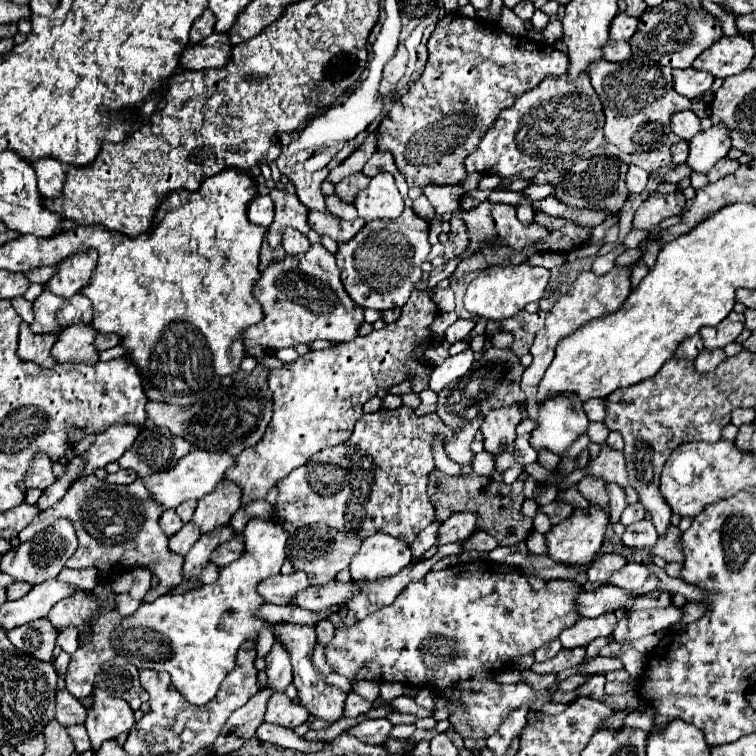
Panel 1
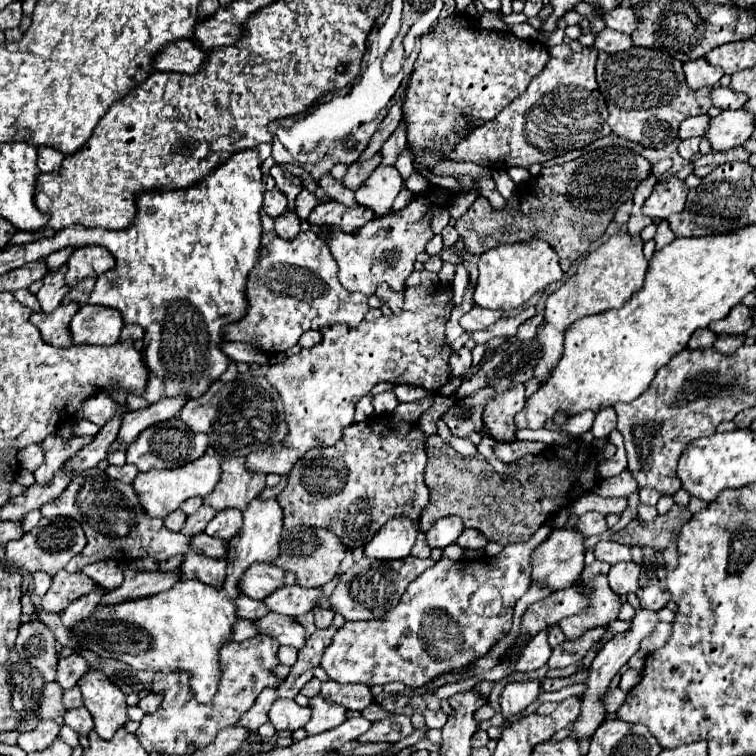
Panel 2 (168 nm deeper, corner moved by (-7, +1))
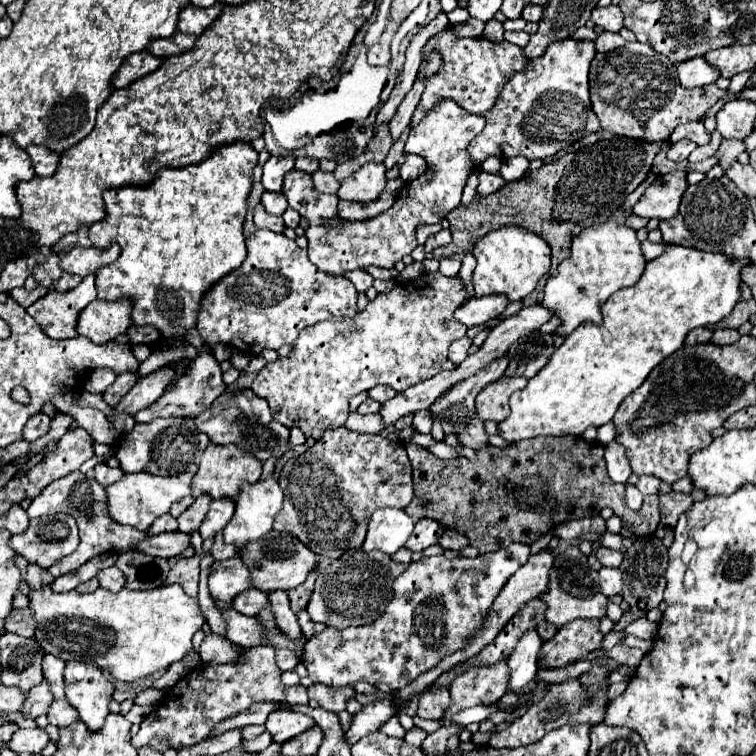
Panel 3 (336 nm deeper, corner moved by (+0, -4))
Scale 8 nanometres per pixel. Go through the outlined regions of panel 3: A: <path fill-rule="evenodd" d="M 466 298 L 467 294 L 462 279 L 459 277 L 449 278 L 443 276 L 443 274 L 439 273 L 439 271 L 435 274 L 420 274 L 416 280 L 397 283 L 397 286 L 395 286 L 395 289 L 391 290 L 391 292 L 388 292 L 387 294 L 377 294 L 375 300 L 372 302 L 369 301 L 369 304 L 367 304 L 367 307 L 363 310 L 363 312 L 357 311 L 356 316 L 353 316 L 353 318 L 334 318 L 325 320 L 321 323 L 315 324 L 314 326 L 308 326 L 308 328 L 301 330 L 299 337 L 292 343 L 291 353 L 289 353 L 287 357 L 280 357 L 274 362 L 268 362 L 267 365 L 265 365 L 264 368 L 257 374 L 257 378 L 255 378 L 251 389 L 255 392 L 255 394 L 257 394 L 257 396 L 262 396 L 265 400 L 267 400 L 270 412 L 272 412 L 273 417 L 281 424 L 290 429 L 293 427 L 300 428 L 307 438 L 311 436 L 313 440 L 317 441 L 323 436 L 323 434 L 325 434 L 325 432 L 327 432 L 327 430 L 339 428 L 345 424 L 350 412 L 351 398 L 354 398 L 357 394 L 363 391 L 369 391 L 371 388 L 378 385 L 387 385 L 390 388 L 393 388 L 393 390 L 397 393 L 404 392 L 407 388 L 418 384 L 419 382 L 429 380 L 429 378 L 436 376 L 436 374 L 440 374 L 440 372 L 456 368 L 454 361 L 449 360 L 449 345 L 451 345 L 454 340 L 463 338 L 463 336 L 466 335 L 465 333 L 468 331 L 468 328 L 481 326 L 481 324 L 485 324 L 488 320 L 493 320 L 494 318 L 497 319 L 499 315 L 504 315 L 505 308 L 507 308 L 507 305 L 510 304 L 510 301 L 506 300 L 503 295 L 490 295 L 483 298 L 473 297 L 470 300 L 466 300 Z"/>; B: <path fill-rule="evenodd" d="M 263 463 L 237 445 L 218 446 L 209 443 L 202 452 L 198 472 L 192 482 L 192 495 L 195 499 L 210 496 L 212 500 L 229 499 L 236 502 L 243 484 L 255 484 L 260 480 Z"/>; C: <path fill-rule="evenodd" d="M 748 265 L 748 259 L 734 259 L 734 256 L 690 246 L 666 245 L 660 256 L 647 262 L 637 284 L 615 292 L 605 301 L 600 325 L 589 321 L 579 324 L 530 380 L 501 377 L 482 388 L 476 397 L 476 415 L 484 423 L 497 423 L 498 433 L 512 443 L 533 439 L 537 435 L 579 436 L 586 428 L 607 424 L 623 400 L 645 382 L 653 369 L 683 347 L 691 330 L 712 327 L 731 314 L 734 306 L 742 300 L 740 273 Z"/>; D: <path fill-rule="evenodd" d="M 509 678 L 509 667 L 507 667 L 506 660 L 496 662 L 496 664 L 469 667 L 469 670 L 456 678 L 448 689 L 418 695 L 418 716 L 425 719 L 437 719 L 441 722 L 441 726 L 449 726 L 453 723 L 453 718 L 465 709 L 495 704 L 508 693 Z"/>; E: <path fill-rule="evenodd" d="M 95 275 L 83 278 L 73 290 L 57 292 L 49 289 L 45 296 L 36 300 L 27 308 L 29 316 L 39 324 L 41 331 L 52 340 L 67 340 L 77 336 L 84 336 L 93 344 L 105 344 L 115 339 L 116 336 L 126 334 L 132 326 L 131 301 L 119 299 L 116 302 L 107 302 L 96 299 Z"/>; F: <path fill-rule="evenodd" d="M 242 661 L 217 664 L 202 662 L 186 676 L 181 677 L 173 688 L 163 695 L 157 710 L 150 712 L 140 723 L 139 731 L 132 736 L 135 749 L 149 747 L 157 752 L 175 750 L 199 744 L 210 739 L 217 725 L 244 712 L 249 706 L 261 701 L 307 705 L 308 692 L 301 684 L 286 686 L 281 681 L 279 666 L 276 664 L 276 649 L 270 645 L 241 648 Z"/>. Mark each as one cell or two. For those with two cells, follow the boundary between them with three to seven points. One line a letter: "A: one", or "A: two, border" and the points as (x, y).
A: two, border (466, 301), (454, 311), (453, 316), (467, 328)
B: one
C: two, border (528, 381), (523, 388), (515, 391), (509, 397), (510, 411), (499, 424)
D: two, border (448, 688), (449, 704), (440, 717), (440, 721)
E: two, border (95, 299), (77, 317), (75, 328), (78, 335)
F: one

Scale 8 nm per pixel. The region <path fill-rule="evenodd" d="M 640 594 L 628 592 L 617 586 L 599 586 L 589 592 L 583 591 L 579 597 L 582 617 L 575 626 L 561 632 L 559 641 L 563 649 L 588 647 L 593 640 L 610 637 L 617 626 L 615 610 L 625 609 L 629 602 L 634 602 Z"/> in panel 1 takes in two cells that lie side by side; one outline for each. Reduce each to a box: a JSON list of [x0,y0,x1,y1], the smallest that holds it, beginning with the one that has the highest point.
[[579,586,640,618],[558,612,617,649]]

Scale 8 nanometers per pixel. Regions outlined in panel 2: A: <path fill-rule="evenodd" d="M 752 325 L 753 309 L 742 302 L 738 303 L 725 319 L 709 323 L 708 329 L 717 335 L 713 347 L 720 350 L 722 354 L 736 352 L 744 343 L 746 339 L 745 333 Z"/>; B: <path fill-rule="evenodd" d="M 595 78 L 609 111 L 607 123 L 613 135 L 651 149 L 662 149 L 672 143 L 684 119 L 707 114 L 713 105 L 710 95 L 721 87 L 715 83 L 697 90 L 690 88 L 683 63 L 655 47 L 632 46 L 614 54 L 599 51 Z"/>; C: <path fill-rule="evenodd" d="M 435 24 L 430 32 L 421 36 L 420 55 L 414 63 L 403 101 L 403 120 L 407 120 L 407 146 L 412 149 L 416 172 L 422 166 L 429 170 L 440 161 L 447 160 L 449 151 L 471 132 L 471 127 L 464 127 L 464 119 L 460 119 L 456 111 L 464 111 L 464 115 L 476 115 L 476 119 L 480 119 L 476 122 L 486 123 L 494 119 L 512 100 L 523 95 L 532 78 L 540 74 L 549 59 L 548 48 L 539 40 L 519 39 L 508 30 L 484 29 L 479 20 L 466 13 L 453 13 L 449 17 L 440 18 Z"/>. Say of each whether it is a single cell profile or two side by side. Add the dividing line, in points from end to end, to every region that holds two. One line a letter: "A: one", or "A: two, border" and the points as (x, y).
A: two, border (744, 334), (719, 334), (717, 336)
B: one
C: one

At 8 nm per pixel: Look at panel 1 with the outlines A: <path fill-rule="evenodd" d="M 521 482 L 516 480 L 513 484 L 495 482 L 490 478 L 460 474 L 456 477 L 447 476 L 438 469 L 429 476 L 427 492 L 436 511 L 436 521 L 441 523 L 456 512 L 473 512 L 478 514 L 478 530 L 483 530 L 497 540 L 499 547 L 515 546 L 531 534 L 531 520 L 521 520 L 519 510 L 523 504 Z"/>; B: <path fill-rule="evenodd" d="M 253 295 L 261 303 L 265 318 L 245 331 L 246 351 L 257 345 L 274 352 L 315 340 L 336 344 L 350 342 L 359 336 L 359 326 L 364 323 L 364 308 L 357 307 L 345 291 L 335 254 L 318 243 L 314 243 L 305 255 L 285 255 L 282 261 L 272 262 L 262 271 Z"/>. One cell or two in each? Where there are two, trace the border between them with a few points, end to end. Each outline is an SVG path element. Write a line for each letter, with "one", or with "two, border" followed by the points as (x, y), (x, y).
A: one
B: one

